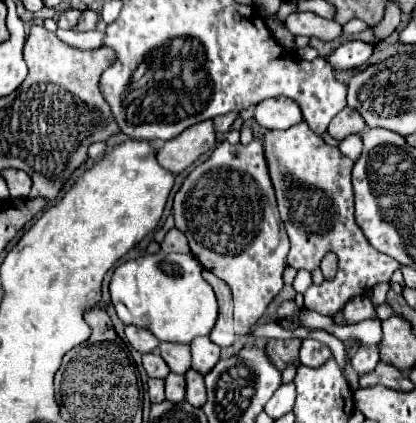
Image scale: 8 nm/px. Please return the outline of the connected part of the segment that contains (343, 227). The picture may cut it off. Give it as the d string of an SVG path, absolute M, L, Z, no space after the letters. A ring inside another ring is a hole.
M300 122L288 130L268 130L264 132L262 138L264 144L264 158L268 164L268 172L276 190L276 200L278 200L278 210L280 218L284 222L284 228L290 236L290 252L288 252L288 266L296 270L316 270L322 262L322 258L328 252L334 252L338 256L338 272L332 280L324 280L322 284L312 284L304 292L304 308L310 308L322 316L336 316L348 300L354 296L364 296L368 294L376 284L388 282L394 270L400 268L396 260L390 256L384 256L382 252L376 252L366 236L360 232L356 220L354 220L354 192L352 192L352 182L350 182L350 172L352 172L352 160L346 158L336 146L328 146L316 132L310 130L306 122Z

